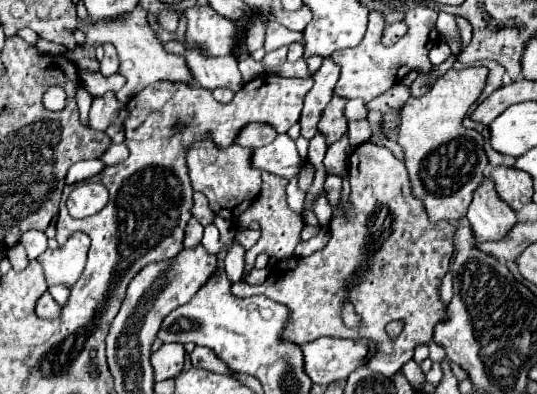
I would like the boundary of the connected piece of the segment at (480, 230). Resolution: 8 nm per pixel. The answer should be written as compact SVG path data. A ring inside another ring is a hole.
M484 177L482 185L474 191L468 221L478 241L498 241L516 223L516 213L498 197L490 177Z

